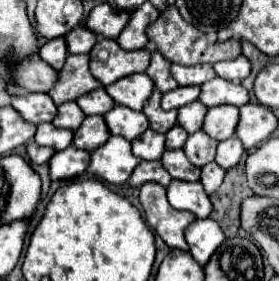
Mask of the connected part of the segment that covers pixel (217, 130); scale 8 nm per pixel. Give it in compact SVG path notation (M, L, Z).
M213 106L207 110L203 130L215 138L217 142L227 140L235 134L239 122L239 108L237 106Z

